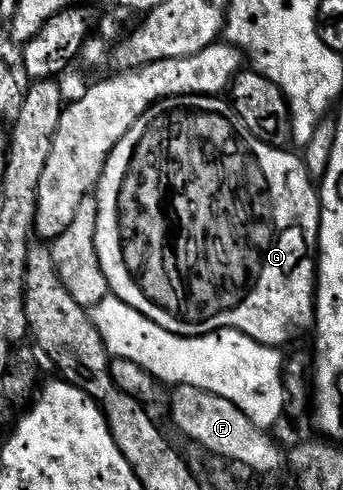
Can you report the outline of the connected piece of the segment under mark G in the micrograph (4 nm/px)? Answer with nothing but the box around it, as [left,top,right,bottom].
[95,96,321,347]

